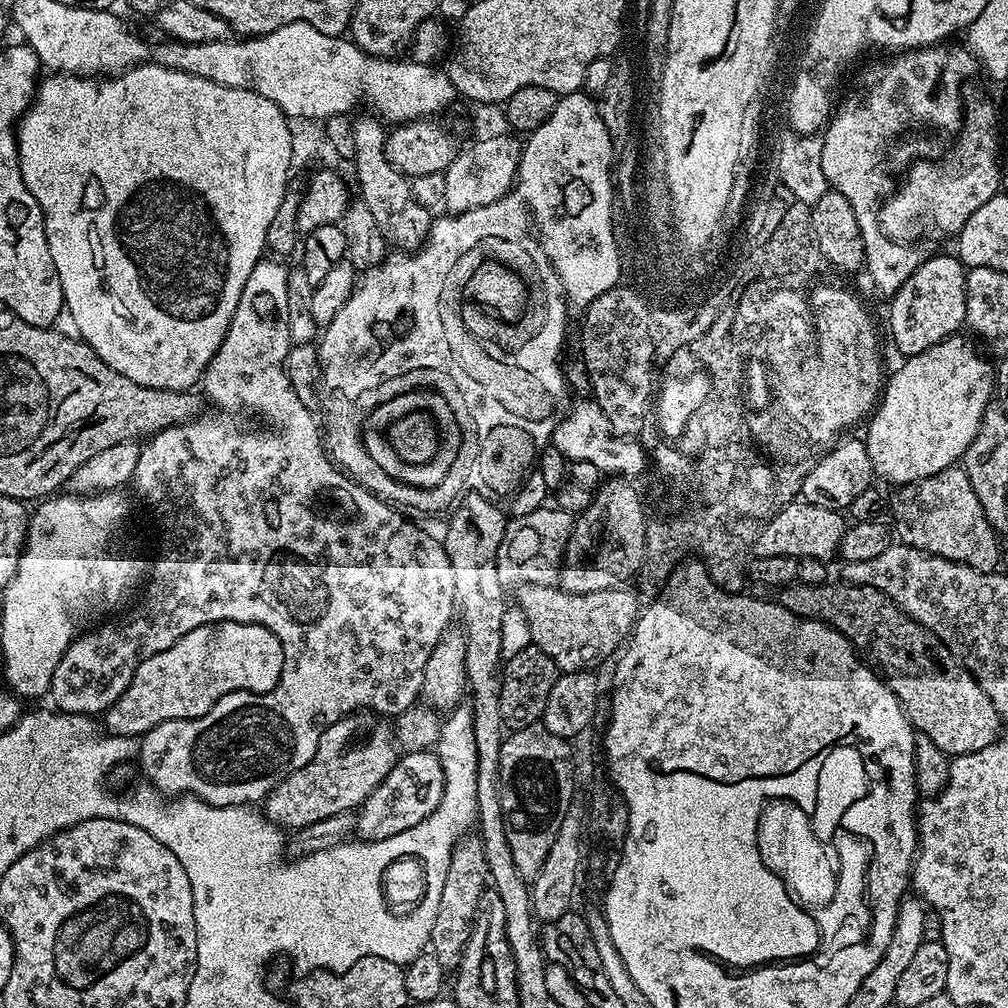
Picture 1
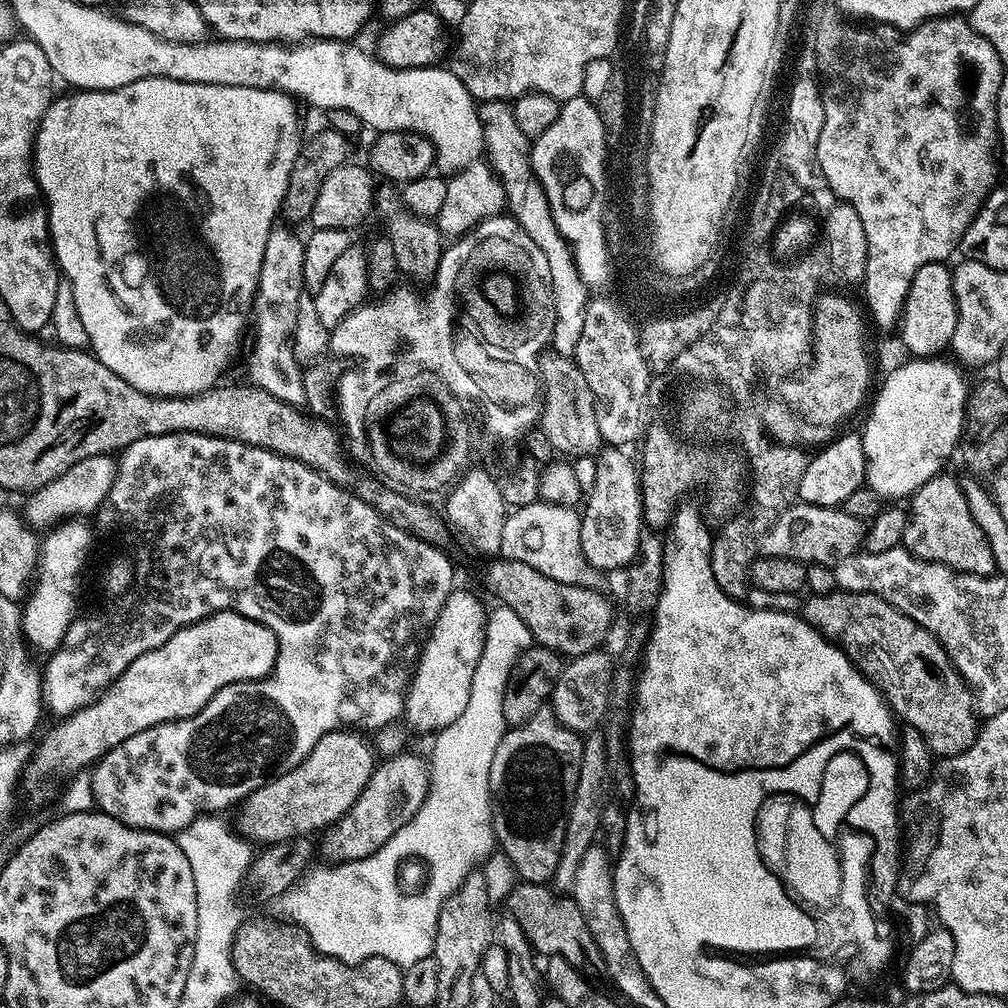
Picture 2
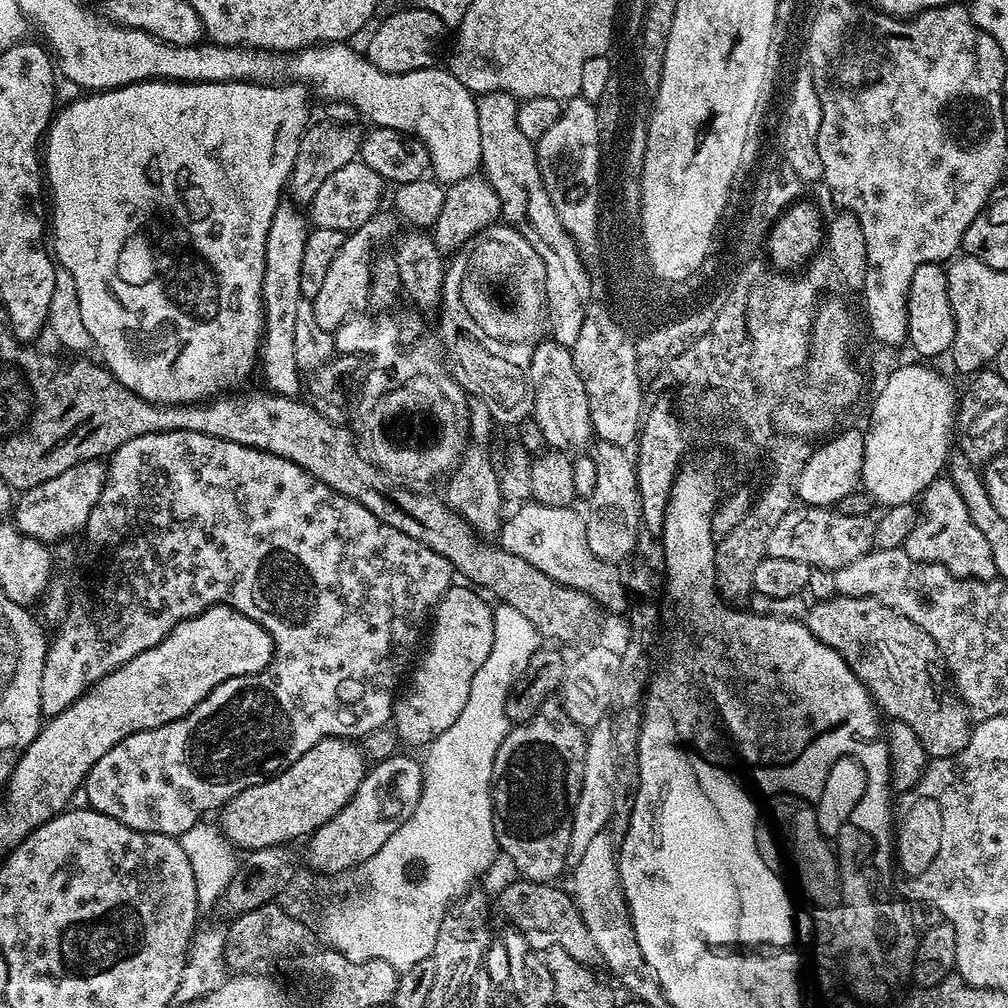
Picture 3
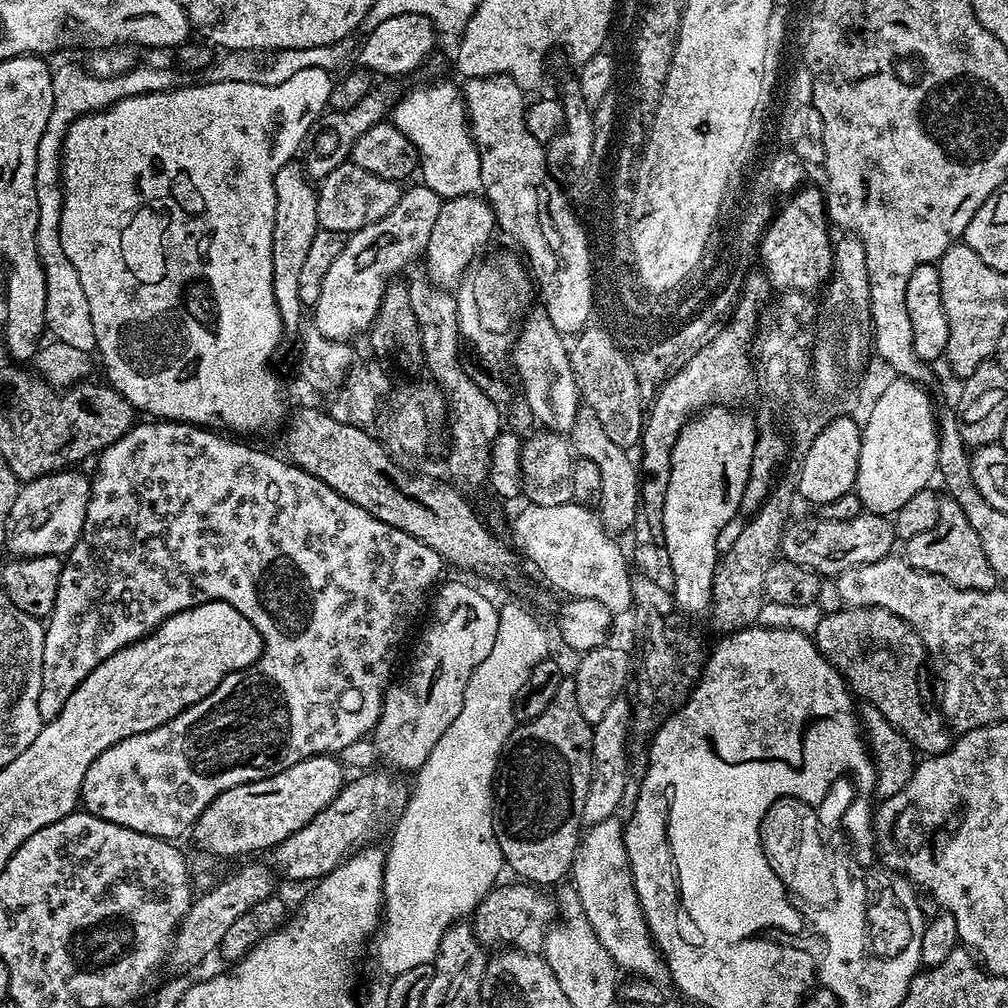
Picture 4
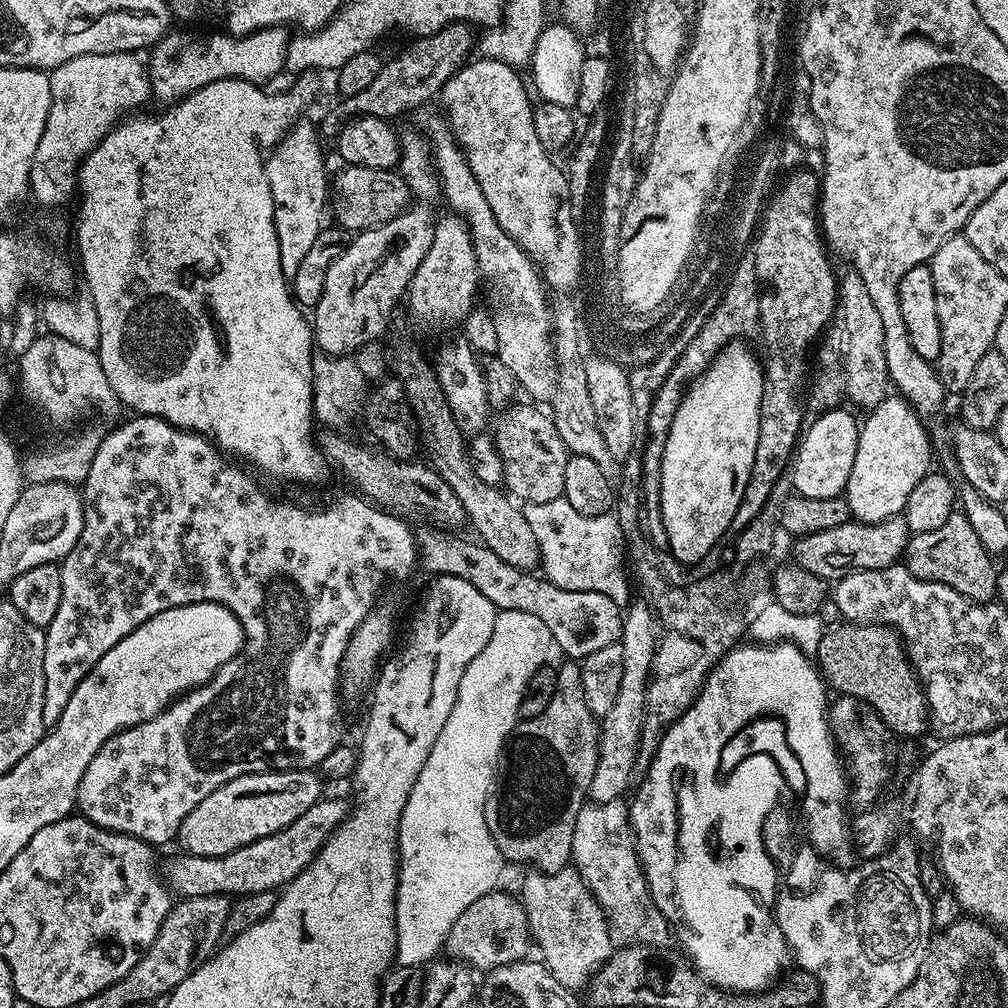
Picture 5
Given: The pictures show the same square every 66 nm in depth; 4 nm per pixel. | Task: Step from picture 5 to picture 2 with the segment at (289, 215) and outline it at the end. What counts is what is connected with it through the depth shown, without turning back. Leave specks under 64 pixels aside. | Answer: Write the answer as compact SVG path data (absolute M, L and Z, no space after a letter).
M276 226L266 238L266 254L250 305L250 328L256 331L256 337L252 340L252 353L248 356L247 379L255 387L272 394L274 398L293 406L300 406L305 403L305 373L300 372L301 361L294 358L292 335L294 317L298 314L298 298L300 293L305 291L302 278L304 240L291 236L287 231L291 232L287 227Z

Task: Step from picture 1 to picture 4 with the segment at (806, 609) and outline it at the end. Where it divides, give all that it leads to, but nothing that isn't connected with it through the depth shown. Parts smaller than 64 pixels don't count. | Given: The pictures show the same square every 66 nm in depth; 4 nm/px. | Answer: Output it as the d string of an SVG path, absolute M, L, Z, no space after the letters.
M844 606L838 610L837 613L826 613L821 615L820 621L818 622L818 626L814 633L814 639L816 641L816 648L840 672L844 681L848 684L849 689L851 689L851 691L855 693L855 695L859 697L863 703L873 704L876 706L878 710L882 712L882 717L886 718L886 721L890 722L891 726L900 731L902 735L910 741L912 747L915 748L917 753L923 754L925 757L937 756L938 754L945 752L947 748L952 747L954 736L953 733L946 727L944 713L940 711L935 699L931 700L930 697L924 696L924 691L928 688L928 676L924 673L924 660L926 664L924 644L920 641L920 635L914 631L914 629L911 628L905 620L898 618L898 614L890 614L890 610L886 610L885 608L849 608Z

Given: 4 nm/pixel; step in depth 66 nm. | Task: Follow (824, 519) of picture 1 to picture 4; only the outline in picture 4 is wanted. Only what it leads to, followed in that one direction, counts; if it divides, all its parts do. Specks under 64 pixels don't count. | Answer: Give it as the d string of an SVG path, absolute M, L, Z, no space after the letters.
M864 510L860 516L842 522L823 520L819 514L795 520L784 526L779 555L790 562L798 562L798 566L814 570L822 578L835 578L854 566L878 562L893 555L892 544L897 543L895 523L876 512Z

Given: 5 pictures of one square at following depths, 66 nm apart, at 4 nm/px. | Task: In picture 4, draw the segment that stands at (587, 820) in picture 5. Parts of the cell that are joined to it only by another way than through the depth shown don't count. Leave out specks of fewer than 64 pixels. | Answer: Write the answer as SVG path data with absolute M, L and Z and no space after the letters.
M619 819L603 820L587 825L576 847L576 857L570 873L571 887L582 902L582 910L598 938L619 969L642 977L656 988L657 995L668 996L675 991L675 981L668 963L660 958L659 949L652 940L644 911L634 890L634 878L628 865L624 845L624 824Z

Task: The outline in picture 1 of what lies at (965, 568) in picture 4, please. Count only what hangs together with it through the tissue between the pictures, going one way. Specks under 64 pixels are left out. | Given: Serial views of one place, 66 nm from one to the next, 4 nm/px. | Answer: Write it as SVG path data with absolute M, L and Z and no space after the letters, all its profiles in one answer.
M953 466L912 484L899 485L895 492L896 496L891 497L890 516L896 519L894 532L900 535L897 536L899 543L965 564L979 572L994 572L1001 567L1001 537L990 526L963 467Z

